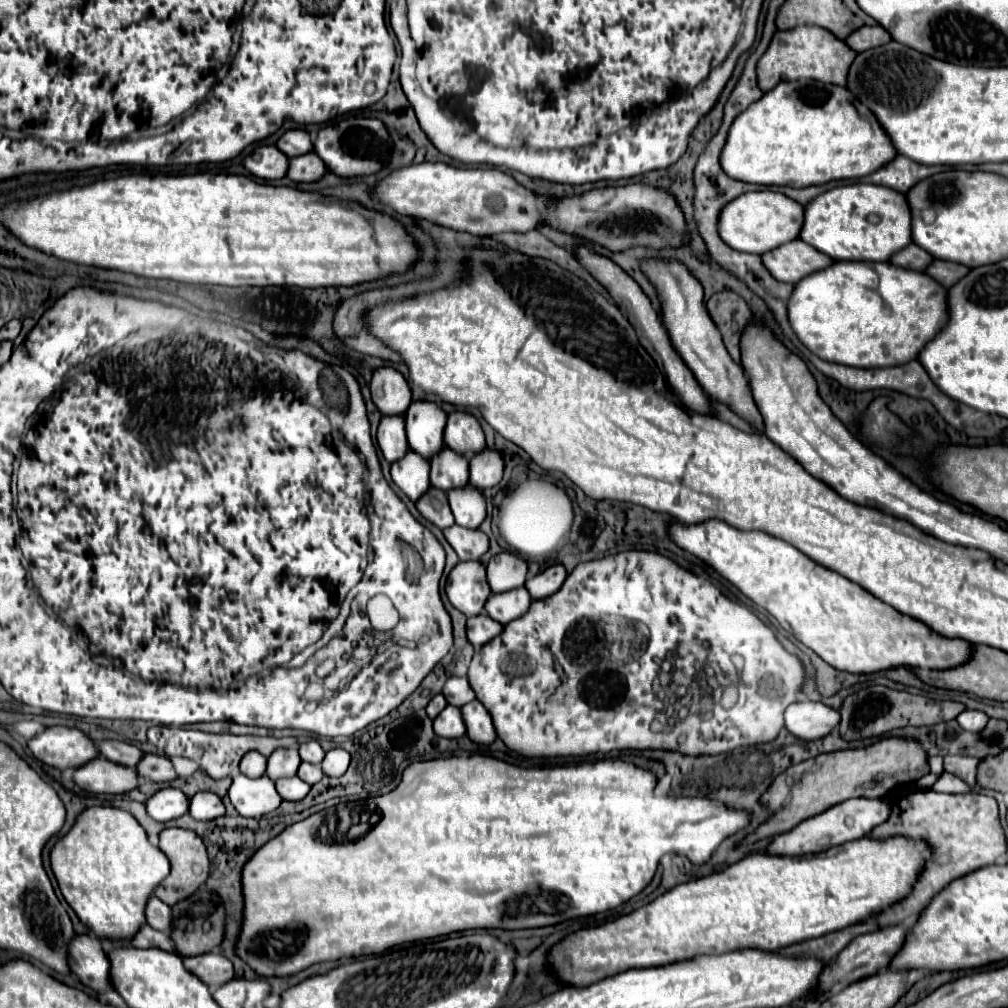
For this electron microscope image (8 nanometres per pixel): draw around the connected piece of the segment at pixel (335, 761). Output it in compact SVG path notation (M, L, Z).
M332 748L326 752L320 766L326 776L342 776L348 770L348 764L350 764L350 754L344 748Z

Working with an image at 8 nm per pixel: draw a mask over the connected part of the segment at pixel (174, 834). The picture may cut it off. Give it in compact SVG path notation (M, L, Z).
M166 828L160 832L160 850L168 856L172 870L166 876L166 880L158 886L156 894L162 902L166 902L168 906L174 906L178 900L184 900L186 896L194 894L198 890L198 886L202 886L208 878L208 868L210 868L210 860L208 860L208 852L206 846L202 842L202 838L192 832L192 830L184 830L184 828Z

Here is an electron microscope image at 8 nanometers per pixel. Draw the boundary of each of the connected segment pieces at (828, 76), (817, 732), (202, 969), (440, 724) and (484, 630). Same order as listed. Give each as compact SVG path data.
M798 26L784 32L776 30L768 50L758 60L758 68L756 68L758 86L762 88L762 92L768 92L782 80L798 80L798 78L810 78L818 82L844 86L854 56L856 56L854 50L850 50L842 40L834 38L824 28Z
M794 702L784 710L784 726L802 740L816 740L838 726L840 714L822 702Z
M208 952L202 956L184 956L182 960L184 960L184 966L192 974L200 976L210 988L218 988L234 978L230 960L220 952Z
M446 706L440 716L434 720L434 732L442 738L460 738L466 734L466 724L462 720L462 712L454 706Z
M478 614L468 618L466 622L466 636L470 640L470 644L474 644L474 648L478 650L480 646L484 646L486 642L490 642L492 638L496 638L502 632L502 624L498 624L496 620L492 620L486 614Z

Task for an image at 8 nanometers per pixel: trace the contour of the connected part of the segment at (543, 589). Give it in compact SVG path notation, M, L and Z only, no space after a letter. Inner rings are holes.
M556 564L556 566L546 568L544 572L536 574L532 580L528 580L526 588L528 588L528 592L530 592L530 596L534 600L548 598L548 596L552 596L554 592L560 590L560 586L564 584L566 576L568 576L566 568L562 564Z

